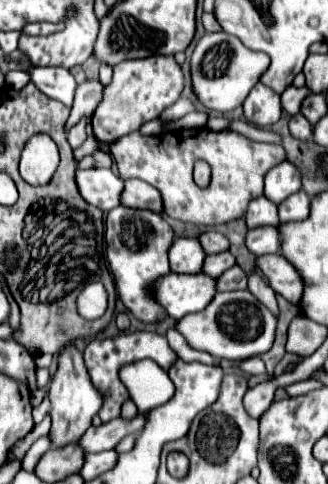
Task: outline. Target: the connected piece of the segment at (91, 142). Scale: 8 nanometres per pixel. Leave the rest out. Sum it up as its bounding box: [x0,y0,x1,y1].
[73,136,99,163]

